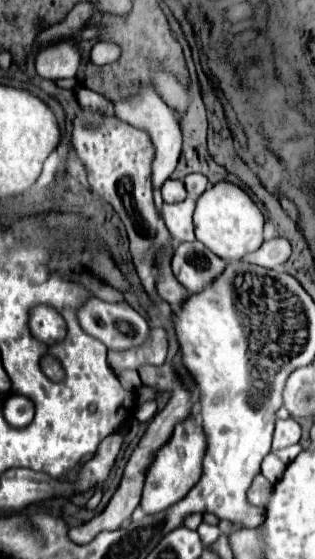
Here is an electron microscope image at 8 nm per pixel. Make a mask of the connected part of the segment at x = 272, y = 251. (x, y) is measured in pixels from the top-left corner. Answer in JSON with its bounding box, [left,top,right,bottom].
[243,238,291,270]

